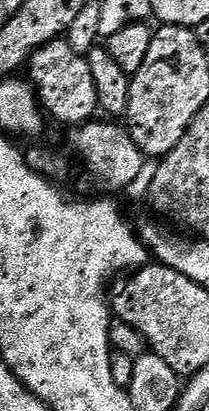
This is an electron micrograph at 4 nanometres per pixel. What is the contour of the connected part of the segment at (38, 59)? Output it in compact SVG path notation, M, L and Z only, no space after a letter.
M67 39L51 40L49 44L33 52L26 64L26 72L27 70L27 79L36 89L41 109L49 117L54 116L62 122L72 124L71 126L79 126L95 117L93 114L97 113L99 104L89 62L87 57L69 46Z

